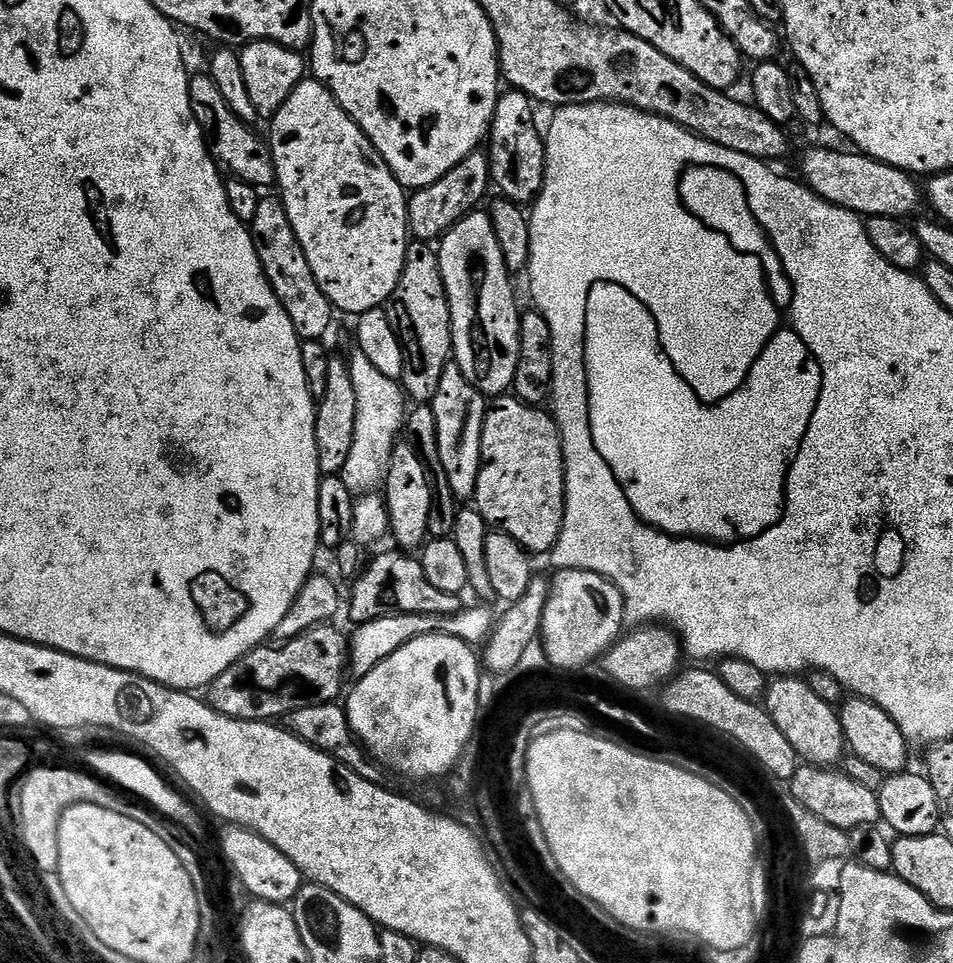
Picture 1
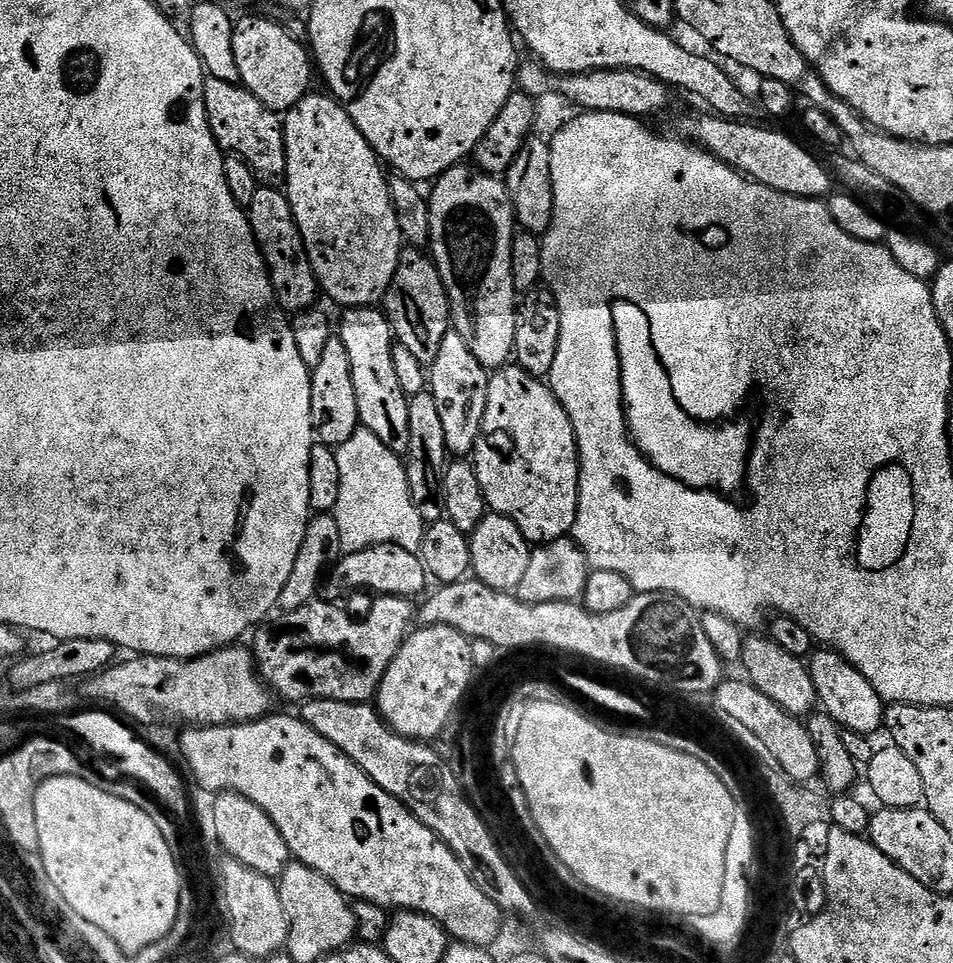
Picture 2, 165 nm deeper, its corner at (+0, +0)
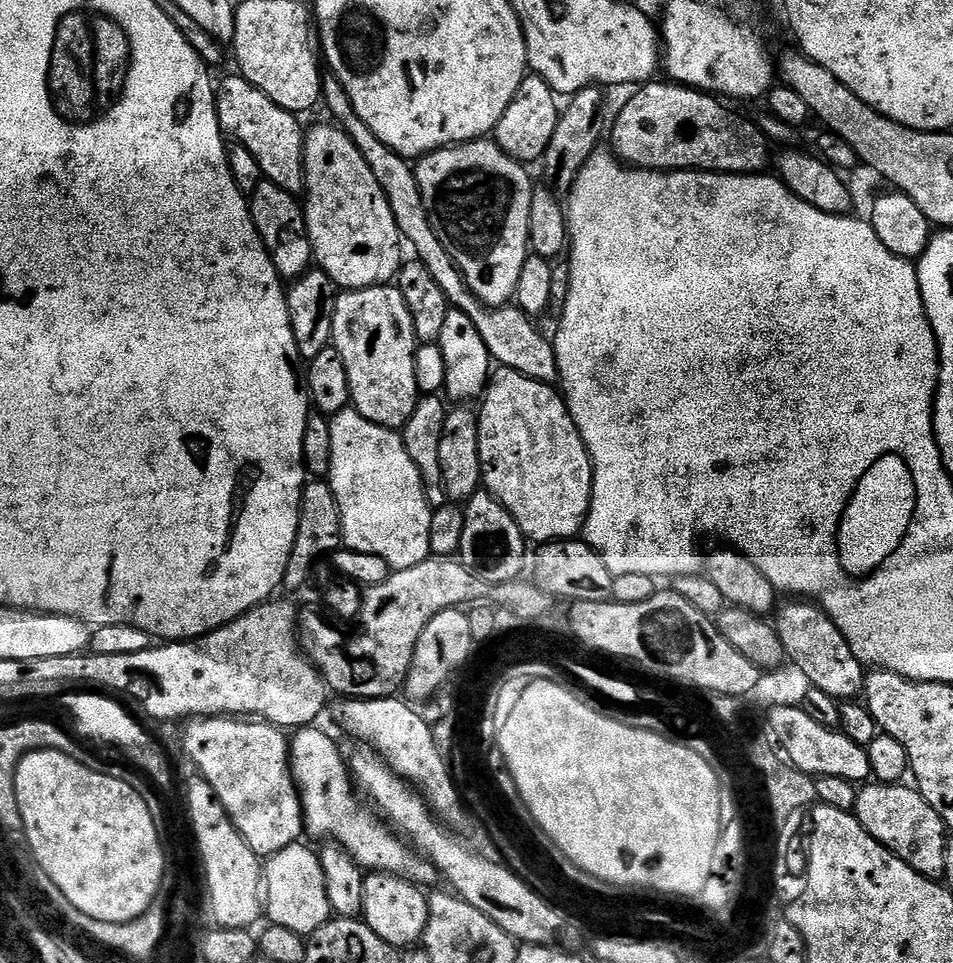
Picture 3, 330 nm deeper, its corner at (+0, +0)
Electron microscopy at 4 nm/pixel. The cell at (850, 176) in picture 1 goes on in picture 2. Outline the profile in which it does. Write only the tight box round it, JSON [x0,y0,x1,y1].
[686,114,834,200]

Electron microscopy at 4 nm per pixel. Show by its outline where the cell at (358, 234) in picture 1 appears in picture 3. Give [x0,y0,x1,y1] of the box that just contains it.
[303,124,406,290]

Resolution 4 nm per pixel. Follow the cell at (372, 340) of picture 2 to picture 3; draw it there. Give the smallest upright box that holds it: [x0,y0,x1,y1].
[331,286,422,429]

